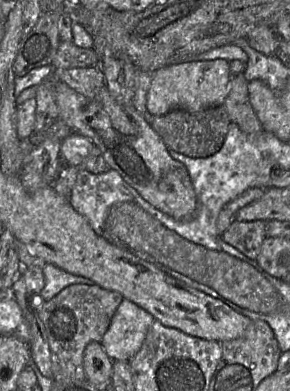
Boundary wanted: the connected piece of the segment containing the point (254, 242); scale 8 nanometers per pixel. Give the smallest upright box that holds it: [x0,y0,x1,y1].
[221,220,266,260]

